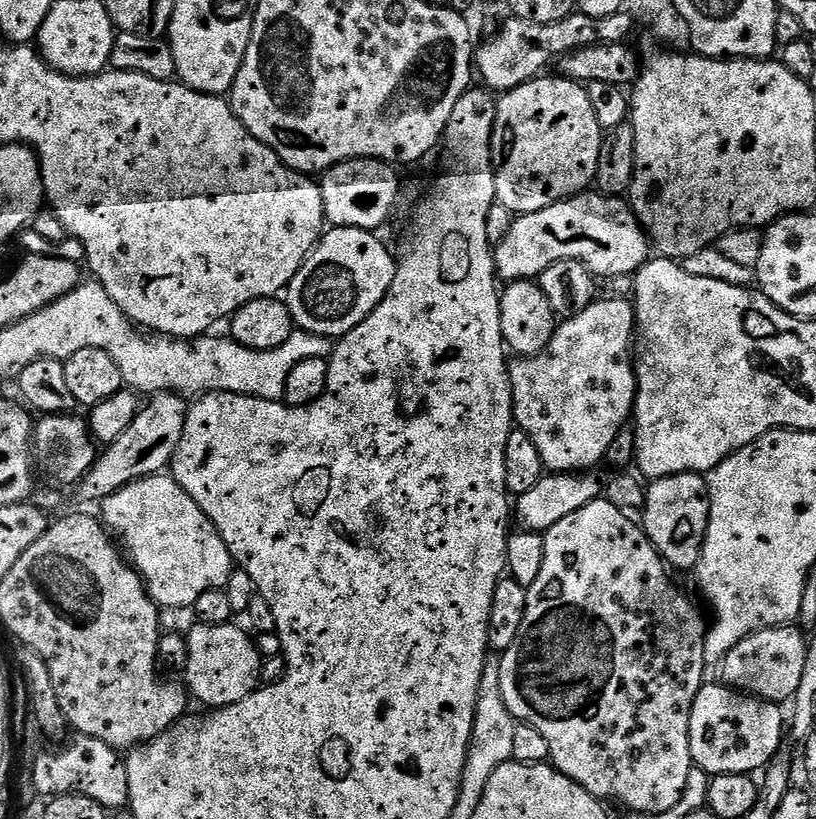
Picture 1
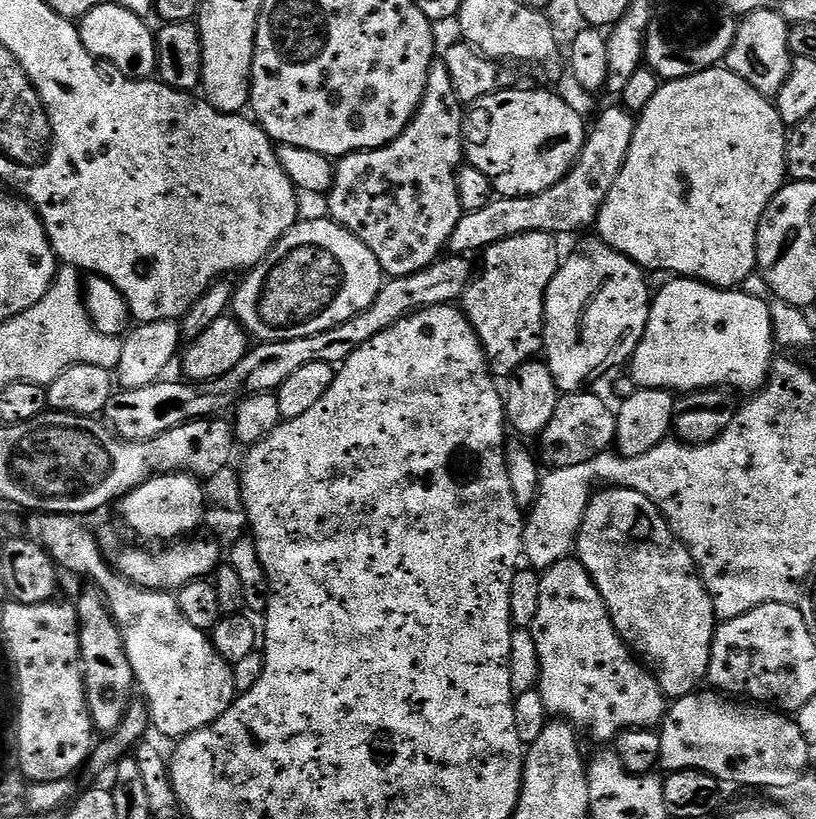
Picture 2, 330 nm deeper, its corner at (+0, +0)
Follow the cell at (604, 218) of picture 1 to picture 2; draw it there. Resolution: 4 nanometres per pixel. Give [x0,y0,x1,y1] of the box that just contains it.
[102,254,474,442]

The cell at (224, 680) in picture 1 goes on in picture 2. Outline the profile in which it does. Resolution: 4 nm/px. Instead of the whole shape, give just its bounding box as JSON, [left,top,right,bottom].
[26,514,236,738]

